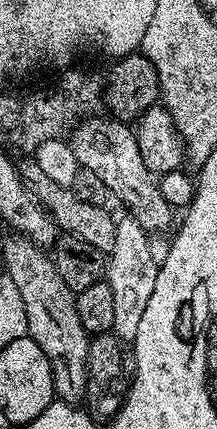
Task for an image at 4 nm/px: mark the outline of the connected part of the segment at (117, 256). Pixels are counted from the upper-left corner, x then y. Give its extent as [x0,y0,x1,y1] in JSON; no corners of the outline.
[104,214,159,342]

